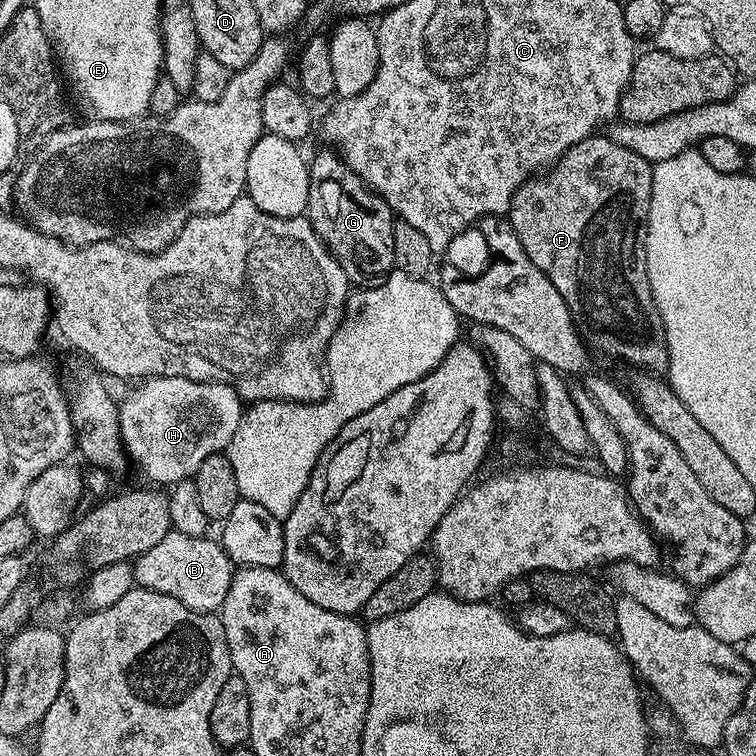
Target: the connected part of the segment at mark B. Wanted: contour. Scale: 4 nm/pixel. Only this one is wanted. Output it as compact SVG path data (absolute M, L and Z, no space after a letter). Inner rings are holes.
M175 530L168 532L158 546L146 550L146 554L137 556L132 564L132 579L139 587L149 588L158 594L170 594L170 598L178 598L182 606L190 606L195 612L219 613L222 602L226 602L226 590L230 590L230 582L234 565L224 552L223 544L215 539L208 540L207 535L187 536Z

